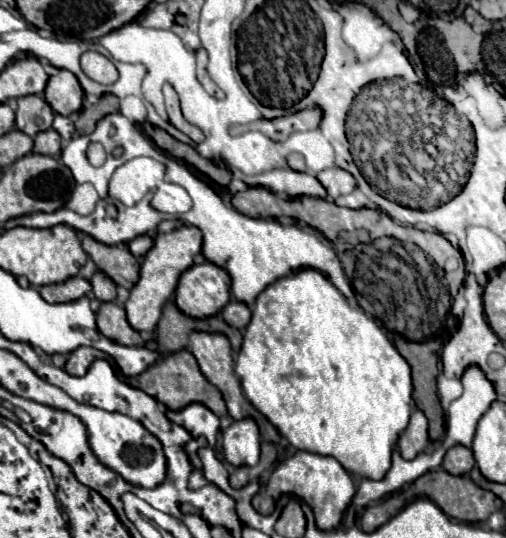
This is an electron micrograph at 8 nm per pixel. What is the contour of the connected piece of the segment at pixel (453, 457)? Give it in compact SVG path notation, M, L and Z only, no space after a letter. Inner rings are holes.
M452 446L446 456L444 456L444 462L442 462L442 468L454 476L460 476L460 474L468 474L472 468L474 468L476 460L474 460L474 454L470 448L466 446Z

